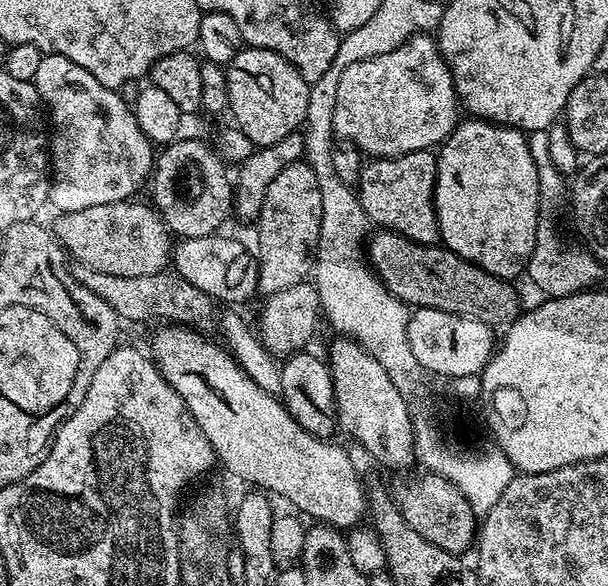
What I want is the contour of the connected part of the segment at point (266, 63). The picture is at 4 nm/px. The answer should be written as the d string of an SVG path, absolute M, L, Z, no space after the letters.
M261 48L240 49L240 53L226 65L226 90L228 91L228 112L233 116L235 127L240 129L256 148L265 148L274 142L282 142L291 132L297 131L306 118L306 105L310 102L310 85L298 74L296 67L282 54Z

